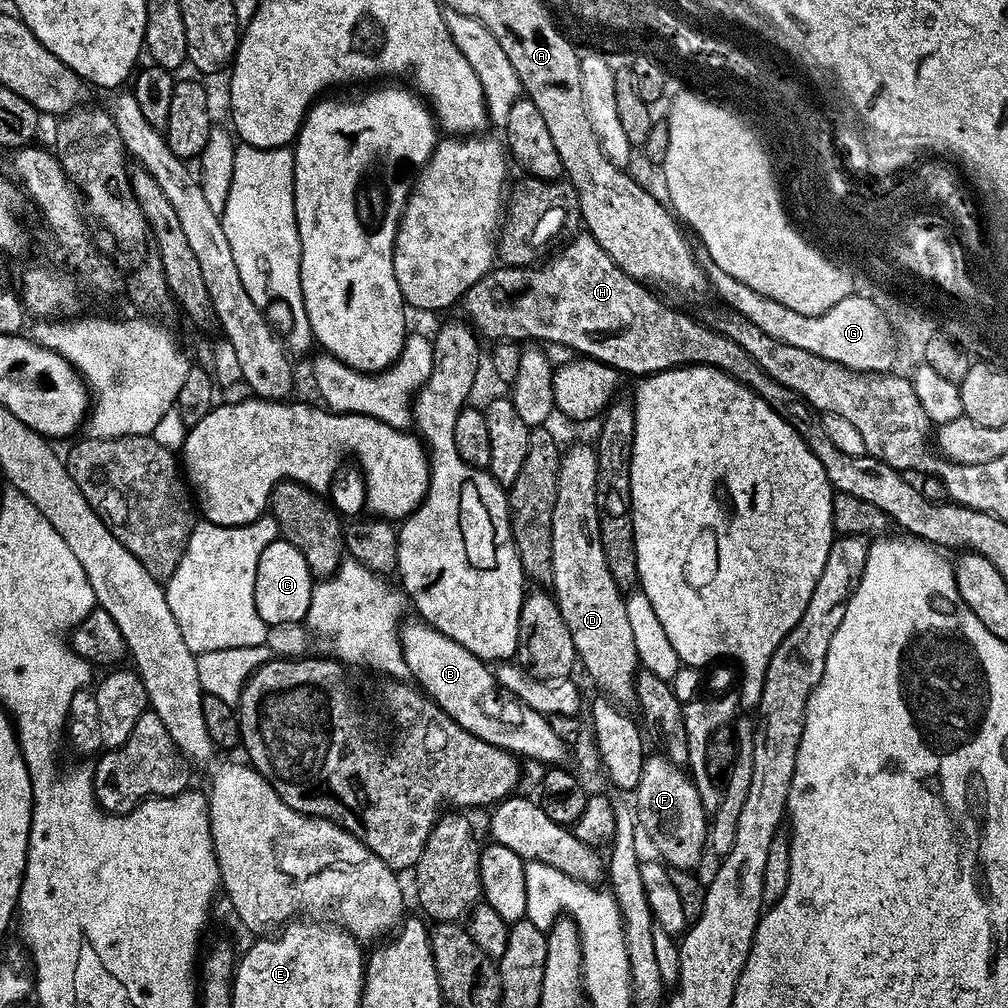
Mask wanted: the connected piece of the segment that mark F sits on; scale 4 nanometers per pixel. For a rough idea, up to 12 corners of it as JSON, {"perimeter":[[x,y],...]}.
{"perimeter":[[649,755],[634,793],[672,870],[699,869],[710,816],[691,775]]}

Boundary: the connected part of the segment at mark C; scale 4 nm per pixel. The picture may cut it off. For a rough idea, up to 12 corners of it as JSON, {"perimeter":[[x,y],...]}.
{"perimeter":[[290,541],[262,550],[254,606],[269,626],[299,624],[314,577]]}

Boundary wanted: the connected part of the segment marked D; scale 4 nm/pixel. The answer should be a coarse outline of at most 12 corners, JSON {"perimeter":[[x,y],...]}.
{"perimeter":[[596,453],[560,458],[555,604],[579,663],[632,706],[640,668],[600,537]]}

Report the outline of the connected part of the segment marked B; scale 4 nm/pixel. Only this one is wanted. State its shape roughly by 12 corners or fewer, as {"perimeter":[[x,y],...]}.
{"perimeter":[[413,618],[400,648],[462,730],[556,766],[566,745],[479,656]]}

